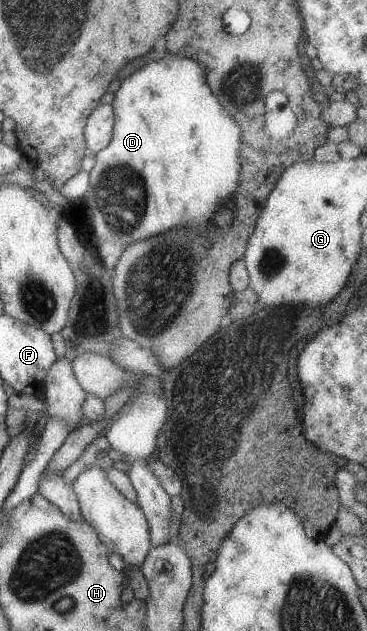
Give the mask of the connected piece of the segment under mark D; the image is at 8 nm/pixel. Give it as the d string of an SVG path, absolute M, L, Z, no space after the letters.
M167 53L169 61L161 59L145 64L137 71L134 71L127 79L122 80L121 87L116 91L116 96L112 101L114 107L114 128L112 138L107 147L96 153L96 161L94 167L89 172L90 185L84 193L85 201L87 201L86 214L90 213L93 230L93 242L111 241L111 243L119 243L123 247L127 247L129 243L135 243L139 239L147 239L153 235L159 235L163 231L169 231L177 225L201 225L201 227L210 227L211 217L215 212L223 206L226 199L232 199L236 192L242 161L240 159L240 143L242 131L240 125L233 119L233 116L215 101L215 95L209 85L207 85L206 73L201 69L199 62Z

